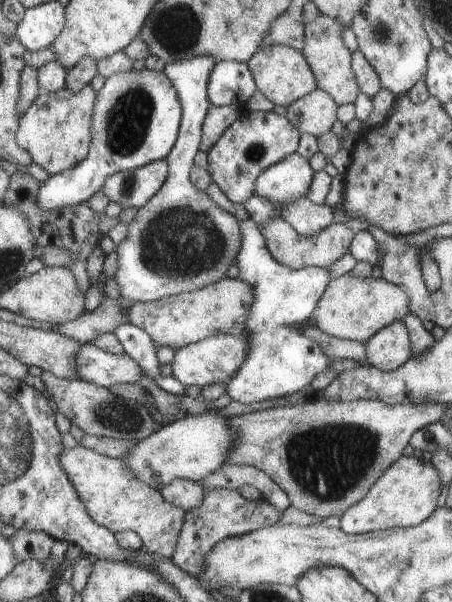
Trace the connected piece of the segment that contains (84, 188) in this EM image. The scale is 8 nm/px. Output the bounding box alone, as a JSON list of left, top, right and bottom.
[36,69,182,212]

